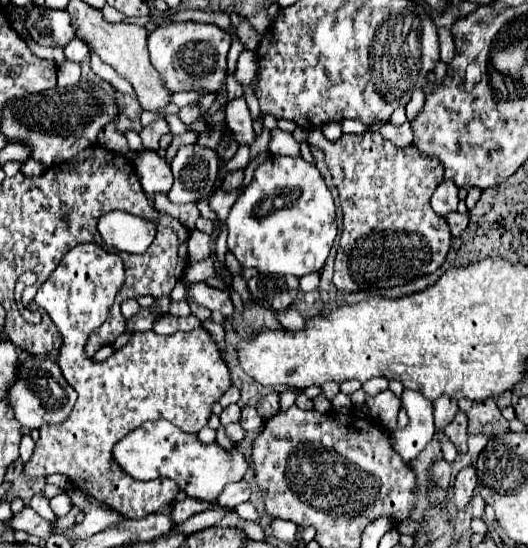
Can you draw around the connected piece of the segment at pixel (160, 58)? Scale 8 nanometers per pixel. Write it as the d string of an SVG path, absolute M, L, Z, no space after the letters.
M169 23L155 27L147 39L151 65L171 93L177 91L219 91L227 77L227 51L231 35L207 23Z

